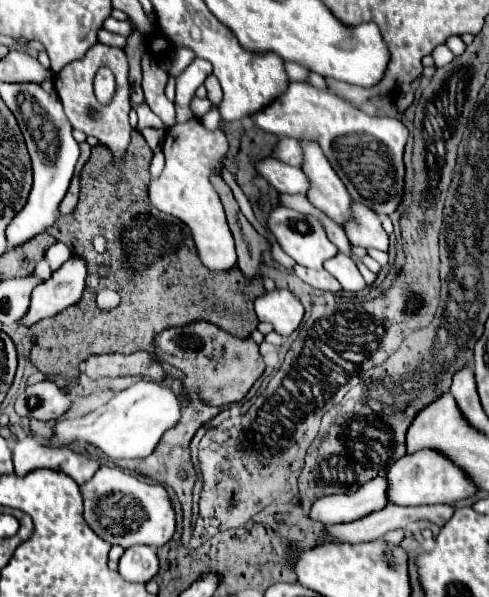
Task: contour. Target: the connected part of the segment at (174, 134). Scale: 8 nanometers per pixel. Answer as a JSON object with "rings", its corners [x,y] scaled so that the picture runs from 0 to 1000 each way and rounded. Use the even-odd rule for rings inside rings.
{"rings":[[[407,199],[382,203],[374,209],[354,209],[342,216],[337,236],[333,236],[333,256],[337,256],[337,283],[325,300],[309,303],[305,310],[305,337],[325,353],[337,353],[342,360],[354,360],[391,384],[395,404],[407,424],[407,434],[423,451],[431,454],[464,454],[485,444],[481,430],[481,410],[472,387],[464,380],[460,353],[448,337],[448,327],[440,323],[427,290],[448,283],[452,276],[452,256],[464,256],[464,229],[452,216],[423,219]]]}

